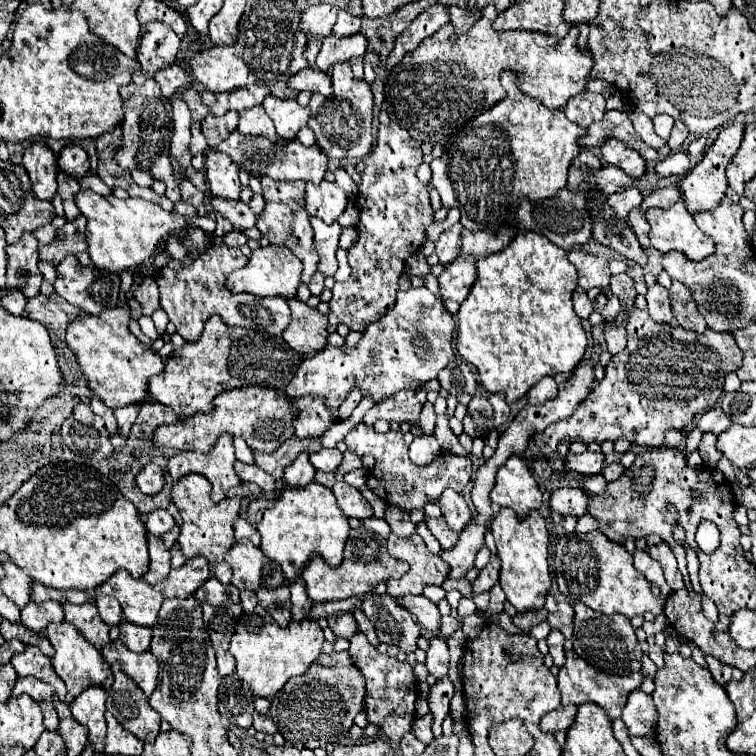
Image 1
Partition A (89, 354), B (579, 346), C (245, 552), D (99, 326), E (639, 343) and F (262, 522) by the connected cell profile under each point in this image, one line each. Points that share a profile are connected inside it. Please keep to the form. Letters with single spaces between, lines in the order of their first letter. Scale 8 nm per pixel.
A D
B
C
E
F

